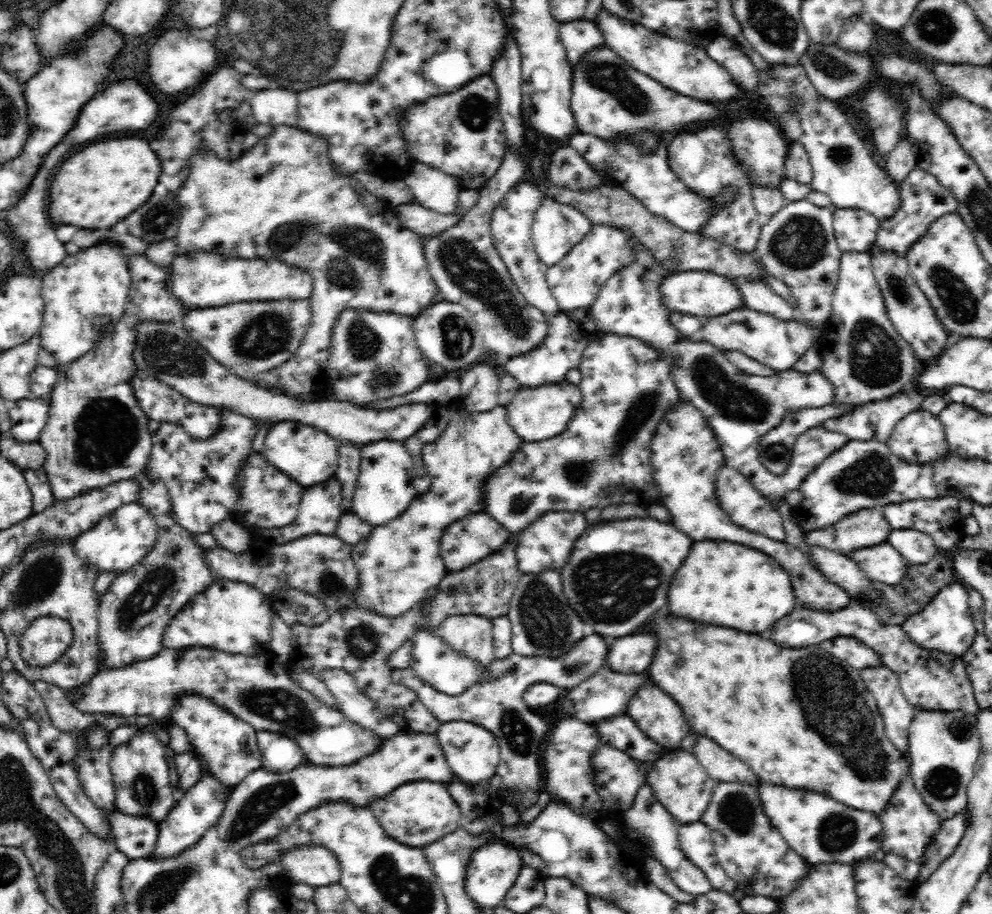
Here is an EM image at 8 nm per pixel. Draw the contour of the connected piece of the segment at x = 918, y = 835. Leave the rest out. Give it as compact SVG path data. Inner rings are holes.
M910 770L905 772L898 786L890 795L889 801L877 815L882 825L883 839L881 848L884 853L898 854L905 859L921 862L924 847L930 837L941 825L942 820L937 817L924 802L921 794L916 790Z

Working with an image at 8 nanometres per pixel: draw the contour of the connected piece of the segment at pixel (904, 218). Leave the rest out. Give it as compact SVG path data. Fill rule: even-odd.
M918 166L898 185L900 195L898 208L893 212L894 216L880 220L875 244L884 249L892 249L898 255L904 255L907 248L924 234L932 222L938 220L940 216L956 212L960 206L960 199L956 199L950 189L942 186L936 176Z

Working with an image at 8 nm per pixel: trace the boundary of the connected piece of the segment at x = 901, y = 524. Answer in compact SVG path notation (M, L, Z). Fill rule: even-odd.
M945 497L934 501L906 501L898 504L888 504L882 508L886 520L893 529L916 529L934 538L940 551L953 551L961 538L966 536L964 530L966 518L973 516L972 502L958 500L955 497Z

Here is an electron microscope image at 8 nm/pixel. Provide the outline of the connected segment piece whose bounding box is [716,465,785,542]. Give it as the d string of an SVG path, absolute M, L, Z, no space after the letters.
M727 465L717 470L716 496L719 506L734 524L750 532L763 534L768 538L784 542L785 532L783 520L778 510L770 504L770 501L762 497L760 492L756 491L754 486L750 485L745 475L740 474L738 470Z

